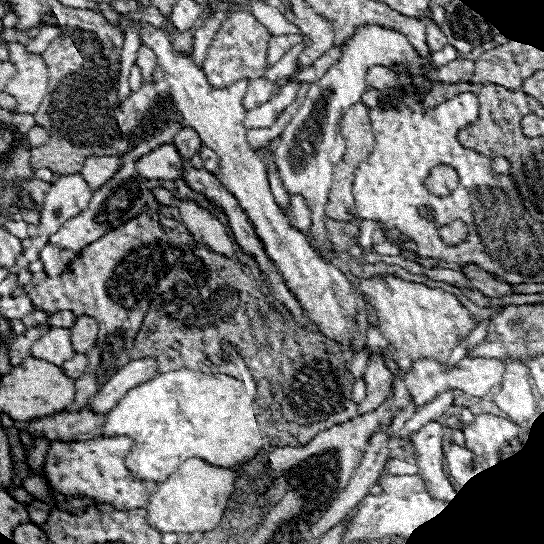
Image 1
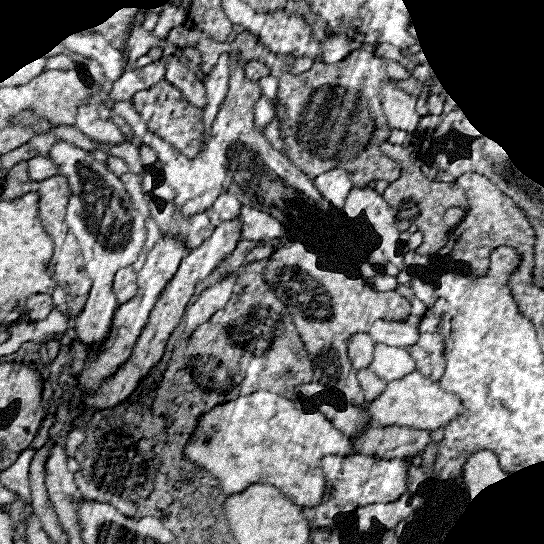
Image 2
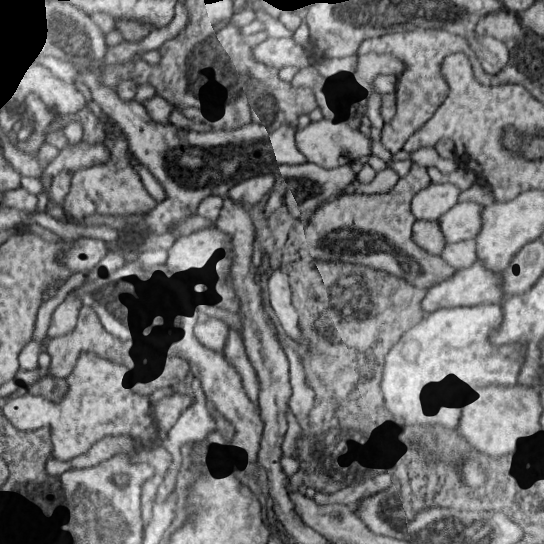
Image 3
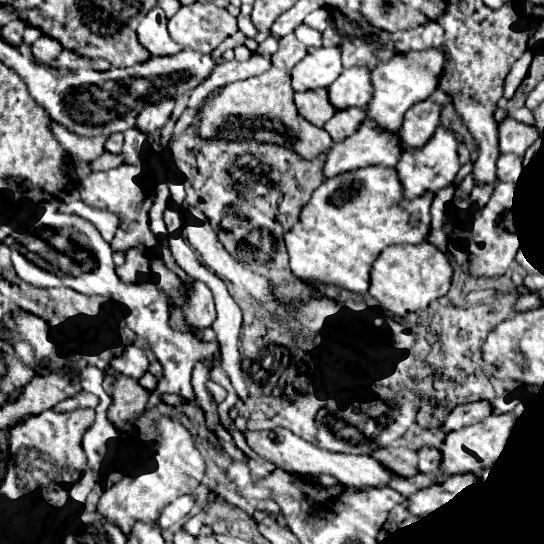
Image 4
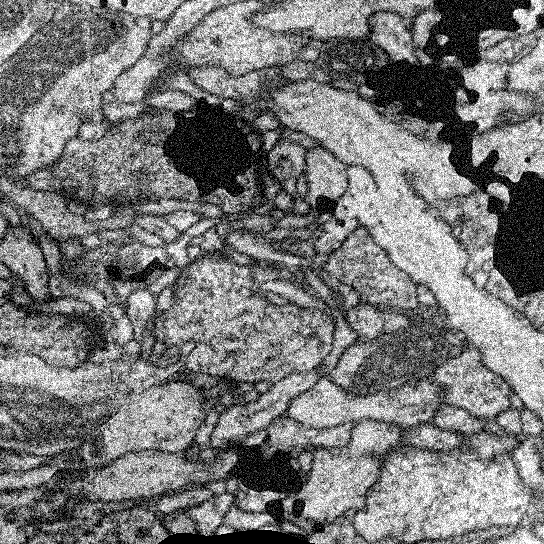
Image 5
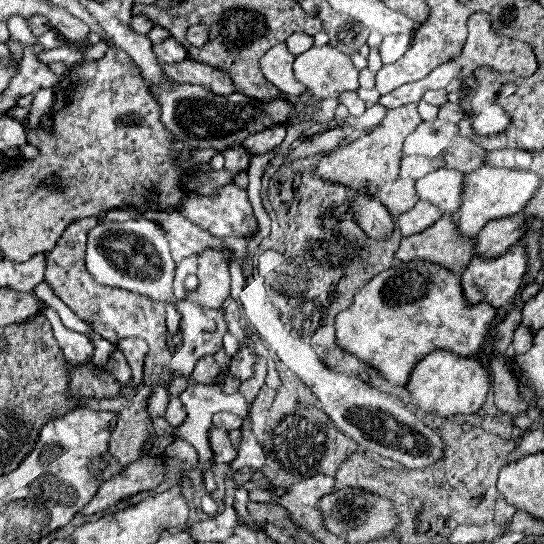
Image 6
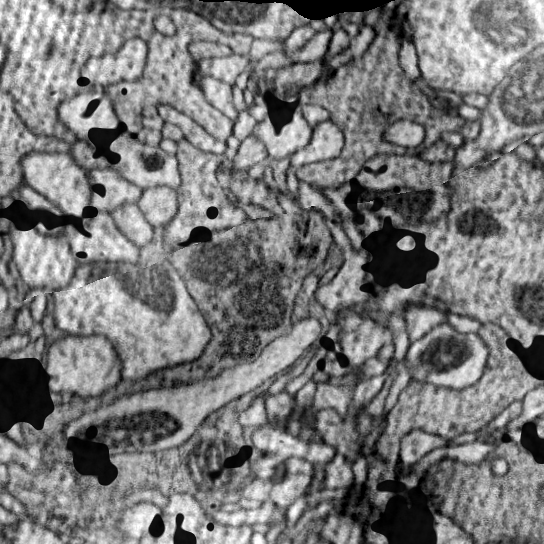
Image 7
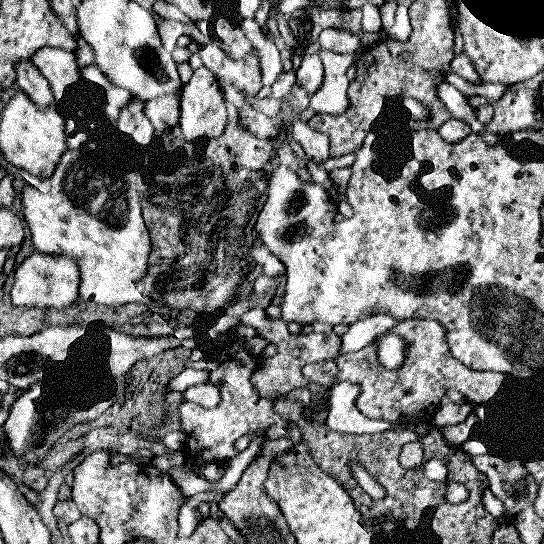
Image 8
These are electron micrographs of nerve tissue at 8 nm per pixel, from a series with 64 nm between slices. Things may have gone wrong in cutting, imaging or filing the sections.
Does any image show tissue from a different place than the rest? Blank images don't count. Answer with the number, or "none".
5

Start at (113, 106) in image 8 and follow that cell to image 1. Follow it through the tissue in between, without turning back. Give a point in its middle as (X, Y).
(56, 346)

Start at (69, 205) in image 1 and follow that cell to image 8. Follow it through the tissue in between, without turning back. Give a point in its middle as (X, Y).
(309, 76)

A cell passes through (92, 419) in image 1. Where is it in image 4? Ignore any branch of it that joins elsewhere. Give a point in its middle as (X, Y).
(421, 122)

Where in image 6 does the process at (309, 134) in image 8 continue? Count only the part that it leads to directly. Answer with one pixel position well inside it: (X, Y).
(259, 143)

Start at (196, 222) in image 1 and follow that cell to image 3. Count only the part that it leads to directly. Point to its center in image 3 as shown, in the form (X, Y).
(279, 293)

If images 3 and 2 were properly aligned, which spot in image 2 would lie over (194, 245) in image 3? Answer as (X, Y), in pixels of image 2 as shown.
(185, 218)

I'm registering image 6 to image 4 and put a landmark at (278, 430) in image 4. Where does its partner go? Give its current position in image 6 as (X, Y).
(275, 500)

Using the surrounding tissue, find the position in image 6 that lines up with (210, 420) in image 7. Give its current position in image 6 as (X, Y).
(317, 400)

